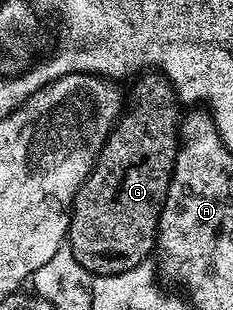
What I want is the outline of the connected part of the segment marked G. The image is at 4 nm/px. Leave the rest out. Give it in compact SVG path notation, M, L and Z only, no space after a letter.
M160 73L142 74L137 81L138 83L127 91L128 106L124 108L121 118L113 126L113 132L107 137L97 158L97 164L93 166L93 172L77 190L69 217L67 245L75 253L75 261L79 261L79 265L83 265L83 269L87 269L94 277L135 269L135 265L146 262L150 258L149 254L154 254L159 217L177 160L179 124L183 111L173 84Z

